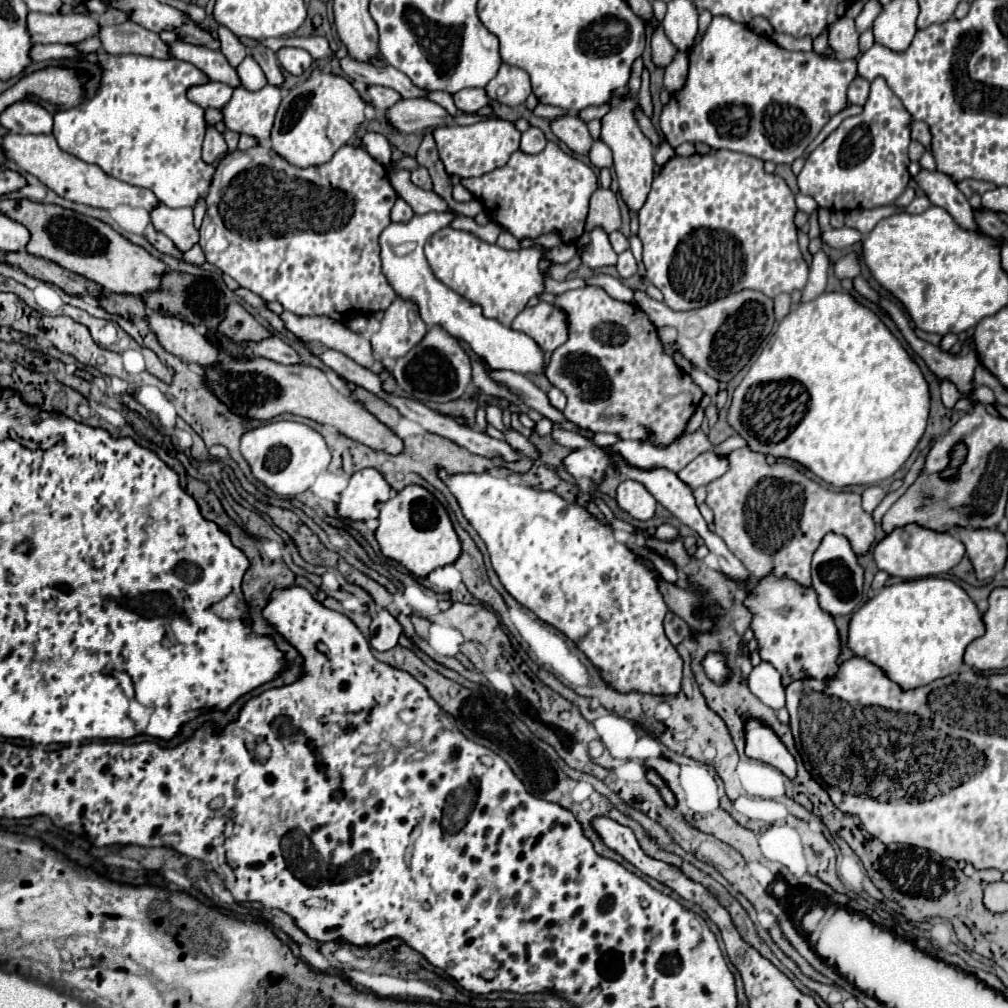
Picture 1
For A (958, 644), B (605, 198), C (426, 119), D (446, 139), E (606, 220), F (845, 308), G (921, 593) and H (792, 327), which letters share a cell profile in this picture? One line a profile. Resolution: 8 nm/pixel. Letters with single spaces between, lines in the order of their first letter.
A G
B E
C
D
F H

